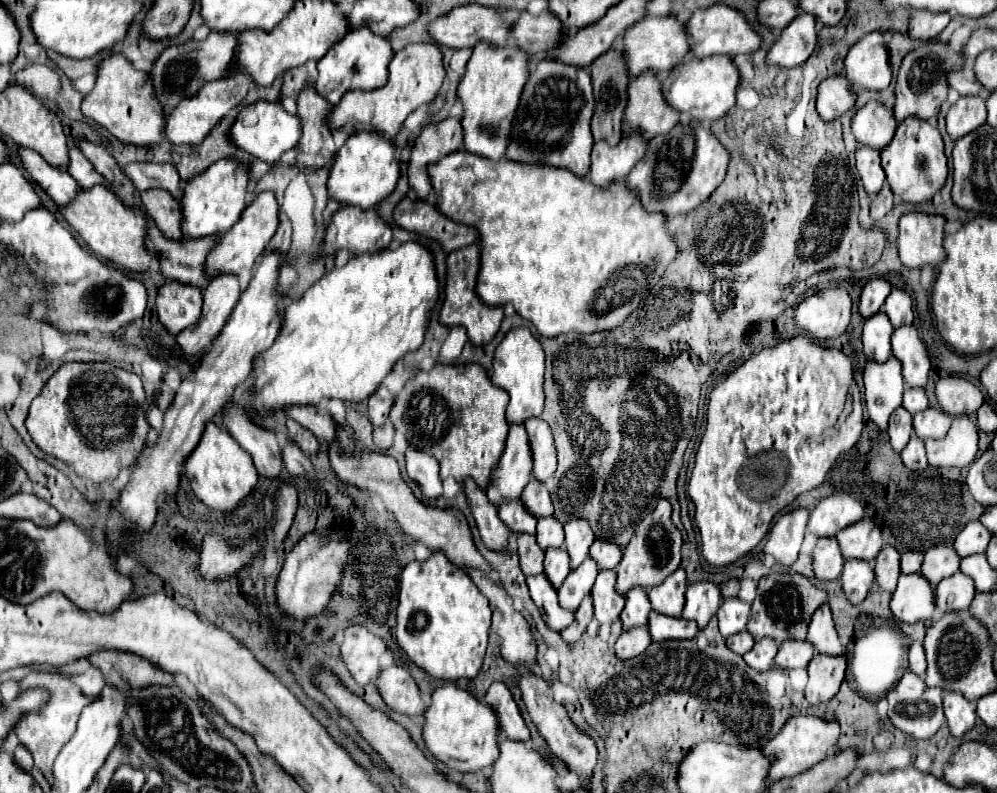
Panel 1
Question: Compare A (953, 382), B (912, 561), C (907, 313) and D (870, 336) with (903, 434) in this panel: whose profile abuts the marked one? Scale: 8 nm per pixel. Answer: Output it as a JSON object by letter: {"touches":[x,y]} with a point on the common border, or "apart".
{"A":"apart","B":"apart","C":"apart","D":"apart"}

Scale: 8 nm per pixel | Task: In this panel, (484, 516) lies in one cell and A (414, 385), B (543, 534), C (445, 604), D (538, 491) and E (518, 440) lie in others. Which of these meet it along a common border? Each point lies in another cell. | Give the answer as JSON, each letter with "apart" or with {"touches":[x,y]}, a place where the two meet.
{"A":{"touches":[475,483]},"B":"apart","C":"apart","D":"apart","E":{"touches":[489,499]}}

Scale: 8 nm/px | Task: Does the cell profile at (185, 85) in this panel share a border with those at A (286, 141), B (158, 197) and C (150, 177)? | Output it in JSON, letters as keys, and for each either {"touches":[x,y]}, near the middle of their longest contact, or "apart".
{"A":"apart","B":"apart","C":"apart"}

